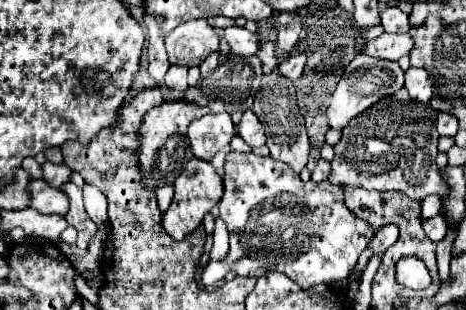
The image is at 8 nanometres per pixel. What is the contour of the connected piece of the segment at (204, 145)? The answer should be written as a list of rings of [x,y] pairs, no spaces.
[[[217,113],[217,115],[203,115],[201,119],[195,119],[189,125],[189,141],[191,141],[191,151],[197,159],[211,161],[213,155],[221,149],[225,149],[233,135],[235,135],[235,125],[231,121],[229,113]]]

